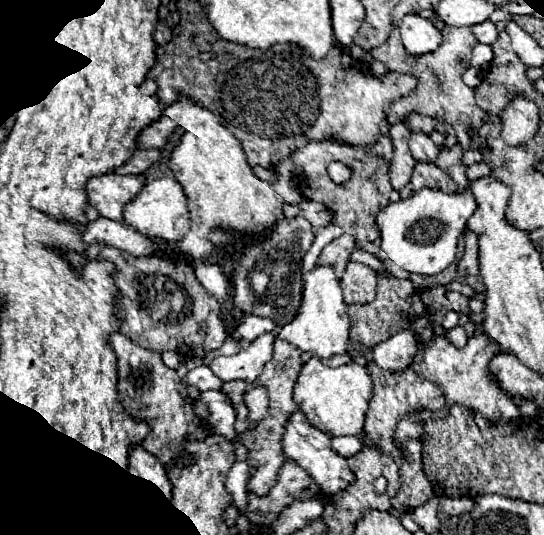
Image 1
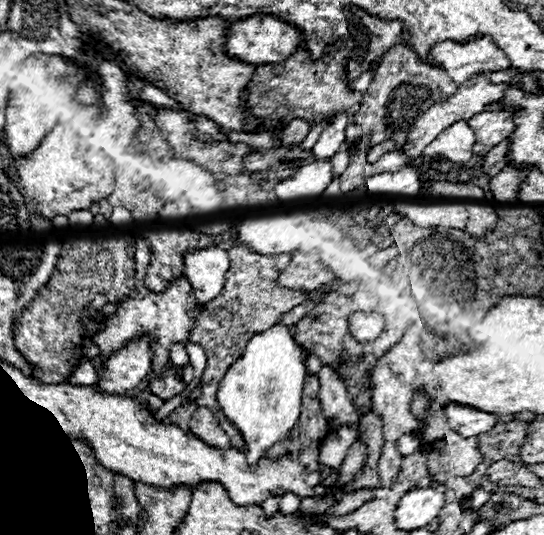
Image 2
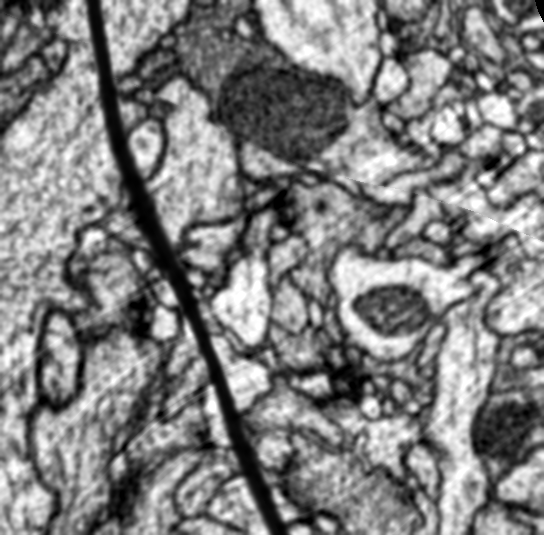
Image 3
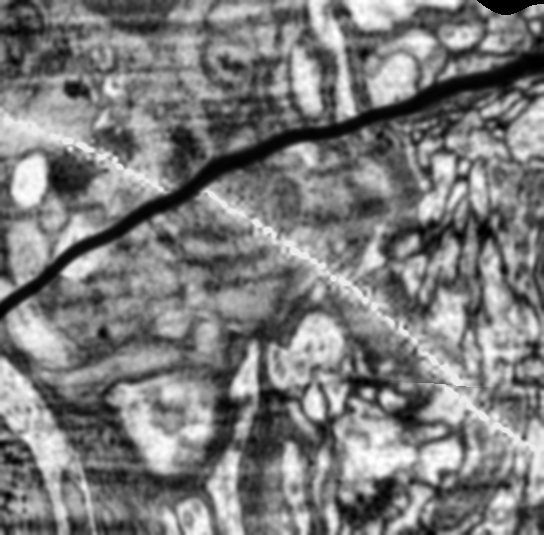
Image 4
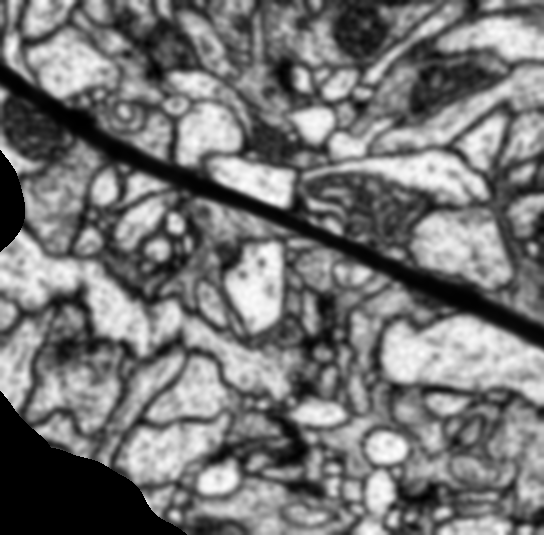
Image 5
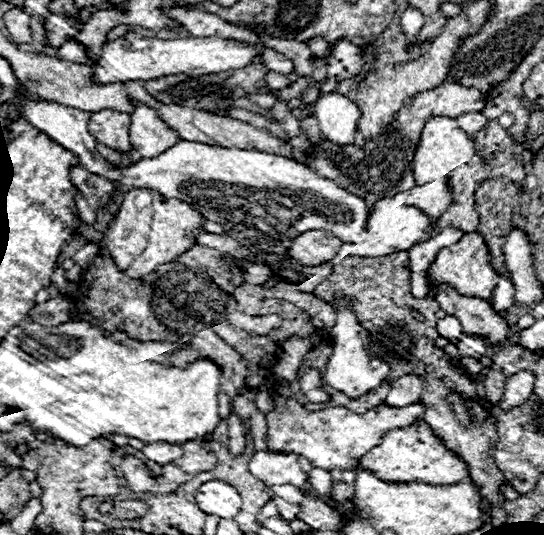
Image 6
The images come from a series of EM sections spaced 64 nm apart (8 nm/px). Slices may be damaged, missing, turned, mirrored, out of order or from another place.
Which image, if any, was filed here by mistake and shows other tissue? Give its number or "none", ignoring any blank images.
4

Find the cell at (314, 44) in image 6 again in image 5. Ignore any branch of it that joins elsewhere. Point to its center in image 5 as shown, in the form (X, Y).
(320, 76)

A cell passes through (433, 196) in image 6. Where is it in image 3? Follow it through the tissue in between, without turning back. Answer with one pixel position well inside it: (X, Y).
(233, 376)

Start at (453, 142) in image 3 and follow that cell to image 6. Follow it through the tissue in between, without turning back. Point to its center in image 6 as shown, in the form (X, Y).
(216, 498)

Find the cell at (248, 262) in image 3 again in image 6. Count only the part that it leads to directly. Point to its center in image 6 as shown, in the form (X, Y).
(387, 231)

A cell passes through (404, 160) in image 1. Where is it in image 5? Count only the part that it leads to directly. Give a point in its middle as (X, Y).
(311, 320)

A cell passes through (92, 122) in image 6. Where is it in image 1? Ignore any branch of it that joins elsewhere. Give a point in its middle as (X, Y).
(109, 193)

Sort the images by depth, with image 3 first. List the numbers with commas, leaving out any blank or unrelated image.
3, 1, 2, 5, 6

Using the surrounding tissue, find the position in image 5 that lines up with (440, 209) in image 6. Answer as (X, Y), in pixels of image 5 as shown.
(172, 155)

